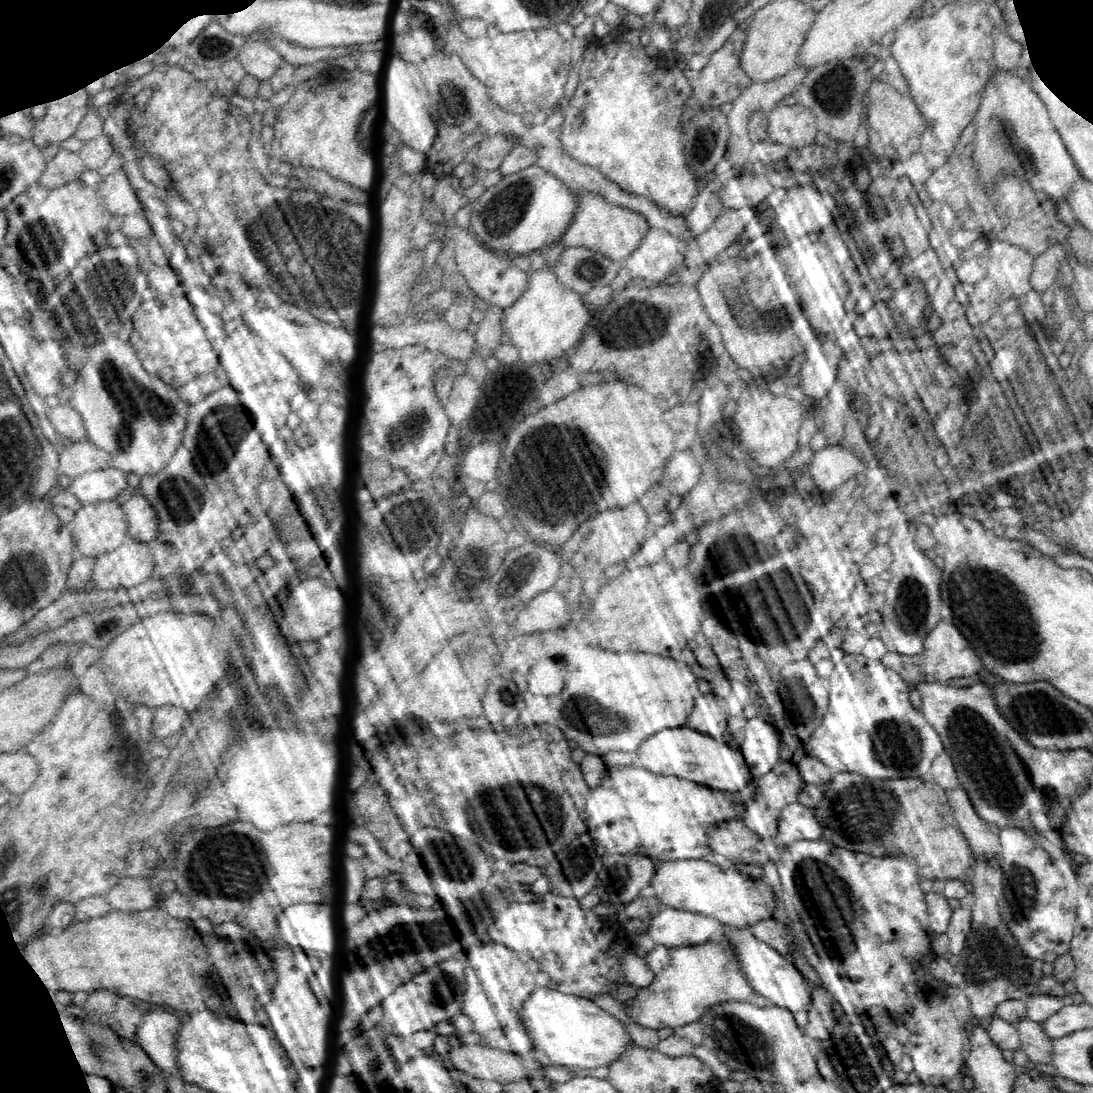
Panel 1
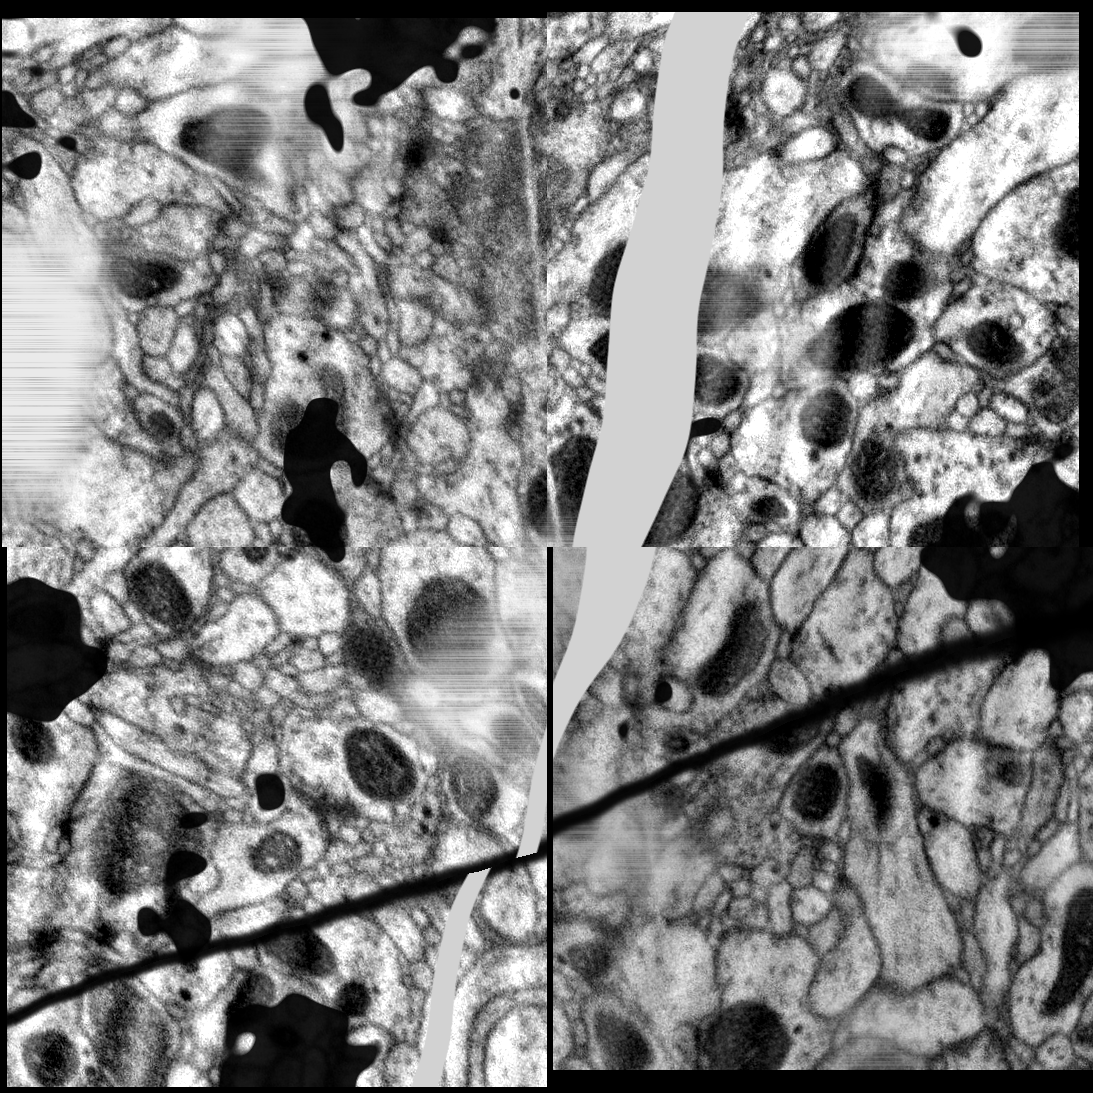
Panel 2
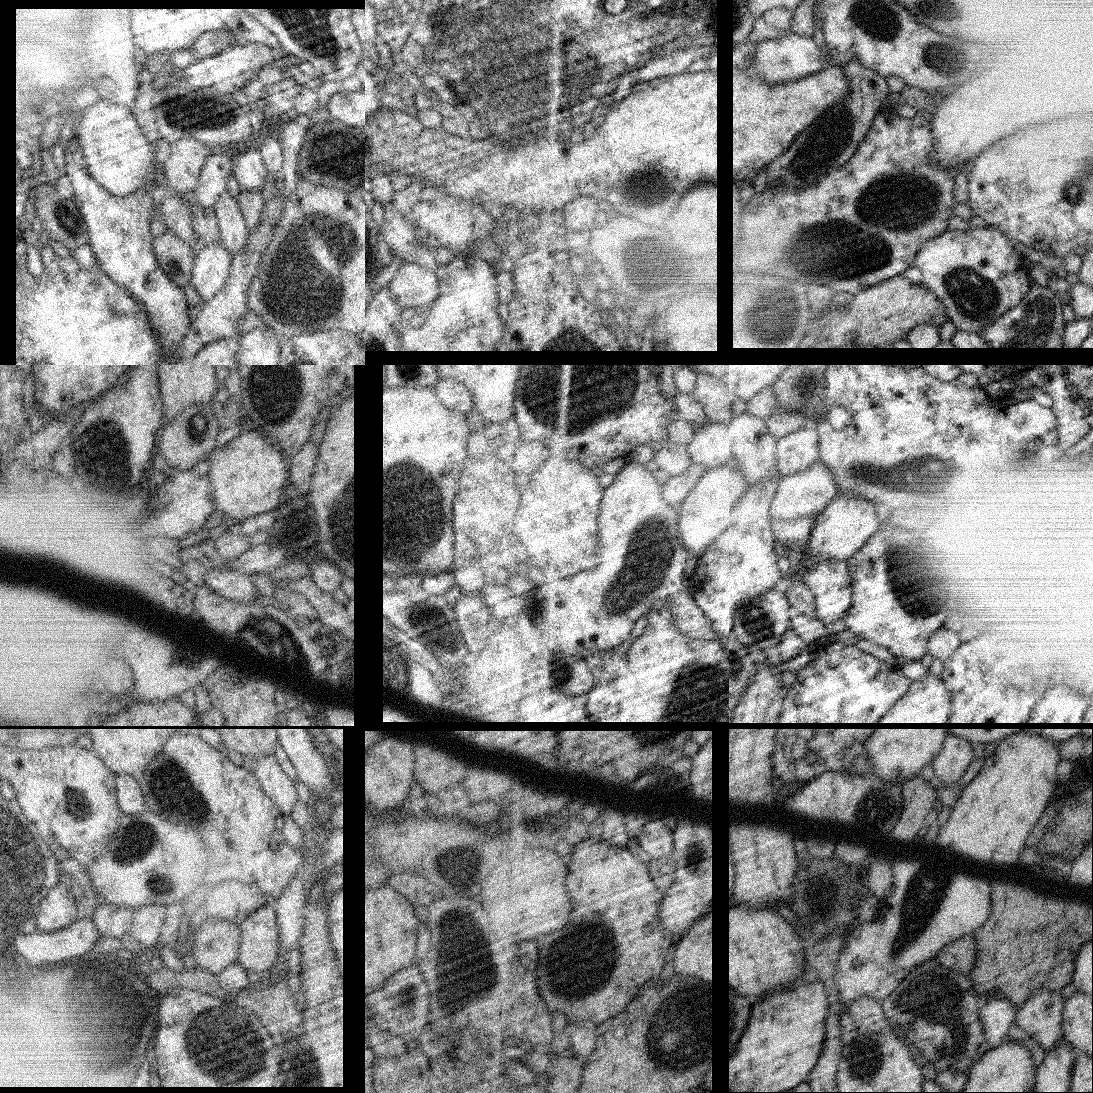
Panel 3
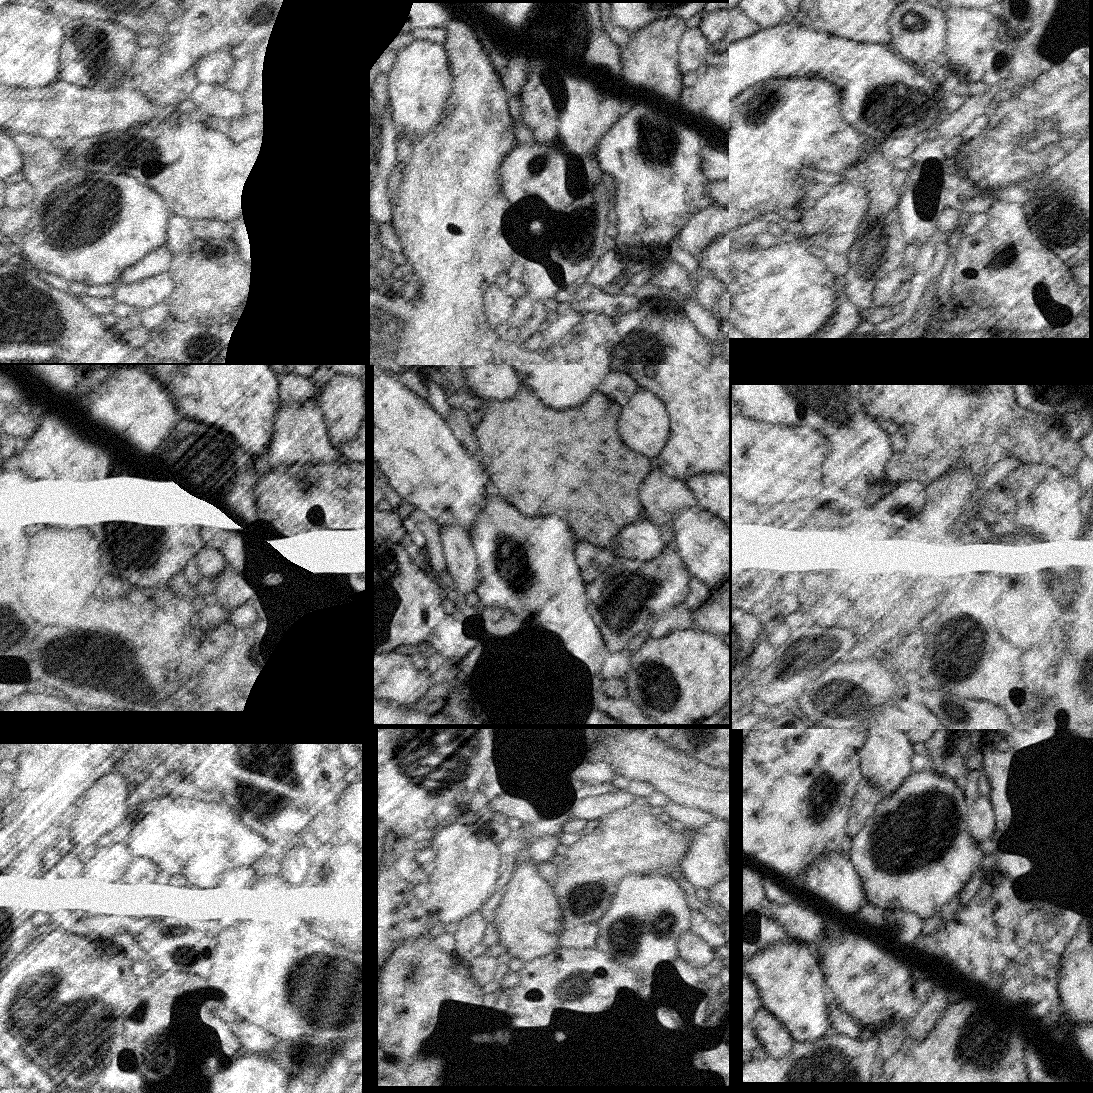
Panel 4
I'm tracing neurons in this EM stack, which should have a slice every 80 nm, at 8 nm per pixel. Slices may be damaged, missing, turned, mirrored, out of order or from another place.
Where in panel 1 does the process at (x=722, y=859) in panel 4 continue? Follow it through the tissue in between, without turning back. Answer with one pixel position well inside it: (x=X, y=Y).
(x=140, y=520)

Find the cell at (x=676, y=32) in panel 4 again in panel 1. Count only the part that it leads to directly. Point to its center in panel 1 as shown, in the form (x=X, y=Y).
(x=885, y=820)

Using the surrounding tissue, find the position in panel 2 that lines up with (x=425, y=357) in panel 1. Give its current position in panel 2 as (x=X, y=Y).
(x=299, y=723)

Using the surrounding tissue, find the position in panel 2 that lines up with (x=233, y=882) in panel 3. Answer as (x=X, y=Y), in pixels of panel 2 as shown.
(x=372, y=1019)

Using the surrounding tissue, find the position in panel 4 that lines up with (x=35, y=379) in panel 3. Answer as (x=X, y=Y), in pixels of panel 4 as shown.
(x=812, y=162)

